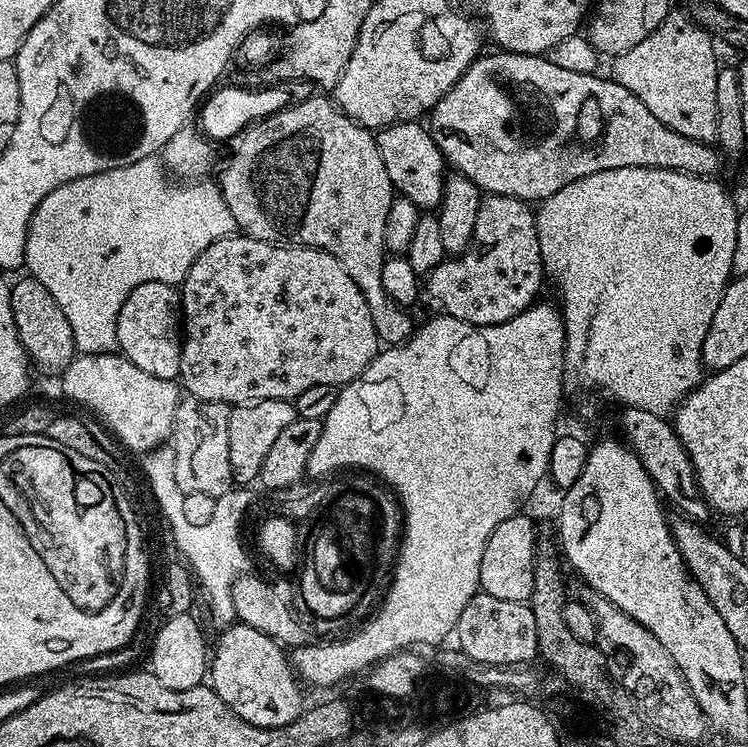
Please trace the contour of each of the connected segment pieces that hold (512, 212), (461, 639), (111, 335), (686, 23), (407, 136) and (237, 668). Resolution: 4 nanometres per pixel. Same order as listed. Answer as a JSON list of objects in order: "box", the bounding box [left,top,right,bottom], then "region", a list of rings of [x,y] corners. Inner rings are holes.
[{"box":[426,194,546,326],"region":[[[491,194],[485,195],[483,199],[480,201],[480,209],[478,210],[478,222],[474,222],[474,234],[472,235],[472,243],[469,244],[467,250],[465,252],[459,253],[455,258],[445,258],[442,263],[437,264],[435,268],[432,269],[431,272],[427,273],[426,276],[426,292],[433,296],[434,299],[437,300],[438,303],[441,304],[443,311],[447,313],[449,316],[453,316],[454,318],[458,318],[462,322],[470,322],[471,324],[477,324],[478,326],[486,326],[487,324],[501,324],[502,322],[506,322],[510,318],[514,318],[518,314],[522,314],[528,308],[531,308],[533,304],[537,303],[538,297],[536,296],[540,292],[540,287],[543,286],[545,280],[546,284],[546,273],[544,271],[544,259],[542,258],[542,254],[540,253],[540,243],[538,242],[538,230],[536,229],[536,214],[535,211],[525,201],[519,200],[518,198],[514,198],[513,196],[493,196]]]},{"box":[454,590,538,668],"region":[[[483,590],[477,591],[464,604],[462,614],[454,629],[458,648],[490,666],[515,668],[525,666],[538,656],[538,629],[534,626],[531,603],[519,600],[506,602],[506,598],[494,598]]]},{"box":[26,159,237,354],"region":[[[159,159],[139,160],[126,166],[99,172],[50,190],[46,198],[34,210],[28,227],[26,244],[27,271],[50,290],[50,295],[62,306],[70,330],[74,330],[76,351],[80,354],[116,352],[116,319],[130,294],[142,282],[166,282],[183,285],[190,266],[214,242],[233,235],[237,231],[234,214],[226,206],[224,196],[215,183],[188,182],[184,188],[160,181],[162,164]]]},{"box":[611,10,721,141],"region":[[[672,10],[657,20],[656,29],[648,30],[636,46],[611,61],[611,79],[626,86],[626,90],[630,90],[630,94],[634,94],[634,98],[638,98],[658,122],[670,126],[670,130],[686,138],[715,141],[714,90],[718,90],[721,65],[716,64],[714,37],[689,13],[687,16],[684,12]]]},{"box":[376,120,446,210],"region":[[[399,120],[397,124],[391,124],[379,129],[376,136],[376,145],[382,154],[382,162],[386,165],[386,174],[390,174],[393,189],[399,195],[410,198],[410,202],[414,202],[416,207],[421,210],[435,209],[444,193],[446,161],[443,154],[438,150],[432,133],[428,131],[427,127],[423,123],[414,120]]]},{"box":[210,622,306,728],"region":[[[236,622],[225,627],[210,656],[210,686],[246,722],[263,728],[278,728],[304,713],[306,701],[287,651],[262,630]]]}]

